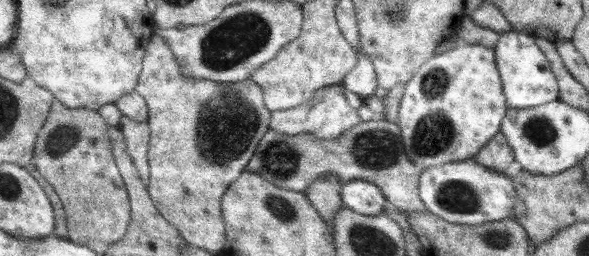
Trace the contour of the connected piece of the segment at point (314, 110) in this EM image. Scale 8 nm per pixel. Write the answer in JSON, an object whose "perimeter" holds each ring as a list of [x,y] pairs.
{"perimeter":[[[333,84],[318,89],[314,93],[314,98],[299,107],[271,112],[269,129],[284,135],[312,134],[319,140],[331,140],[351,127],[357,126],[360,122],[362,120],[358,112],[346,101],[344,85]]]}

